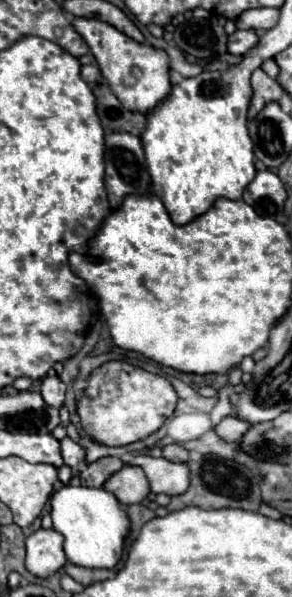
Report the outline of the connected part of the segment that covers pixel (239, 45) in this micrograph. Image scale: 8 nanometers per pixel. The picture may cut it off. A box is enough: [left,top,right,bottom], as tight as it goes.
[227,29,259,55]

